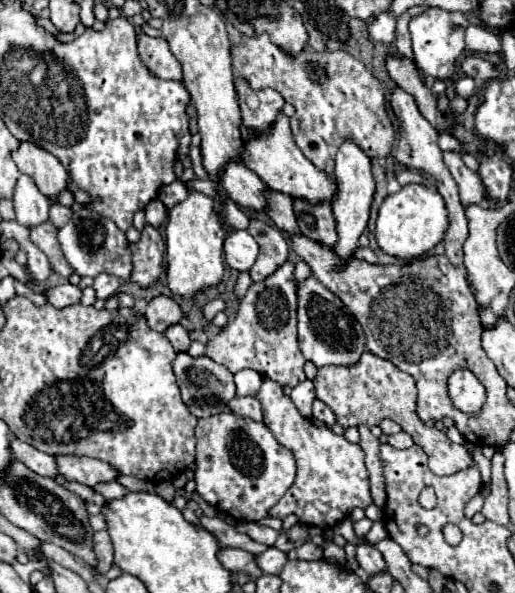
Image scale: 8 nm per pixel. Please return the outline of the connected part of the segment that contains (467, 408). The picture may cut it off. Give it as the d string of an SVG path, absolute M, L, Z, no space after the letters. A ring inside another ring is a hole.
M455 370L447 378L447 394L453 406L469 416L477 416L485 404L485 386L471 370Z

